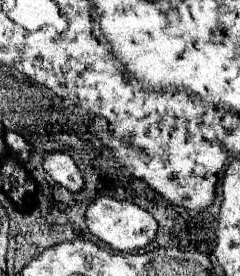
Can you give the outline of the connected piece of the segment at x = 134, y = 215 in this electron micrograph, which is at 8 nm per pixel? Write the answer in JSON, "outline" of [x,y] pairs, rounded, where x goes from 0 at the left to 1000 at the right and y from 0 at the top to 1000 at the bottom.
{"outline":[[[408,710],[400,732],[358,761],[358,812],[392,855],[408,855],[425,877],[458,884],[467,906],[483,913],[542,913],[542,906],[583,906],[617,891],[658,833],[650,797],[592,761],[583,746],[517,725],[475,725],[450,710]]]}

